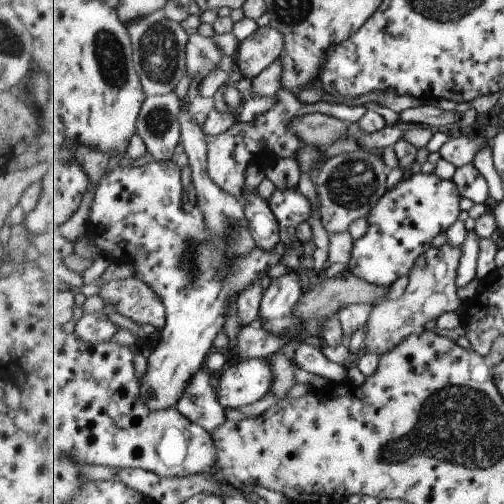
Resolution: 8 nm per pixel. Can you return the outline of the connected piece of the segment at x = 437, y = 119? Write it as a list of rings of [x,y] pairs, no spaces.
[[[424,104],[421,107],[405,109],[399,114],[399,121],[407,124],[425,124],[440,130],[453,130],[456,122],[461,120],[461,113],[441,110],[435,106]]]

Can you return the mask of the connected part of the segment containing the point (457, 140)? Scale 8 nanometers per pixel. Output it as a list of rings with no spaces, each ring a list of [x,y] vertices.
[[[453,133],[441,146],[439,153],[442,158],[455,164],[457,168],[461,168],[461,166],[473,164],[475,156],[485,148],[486,144],[491,147],[491,142],[492,140],[486,143],[482,135],[464,136]]]

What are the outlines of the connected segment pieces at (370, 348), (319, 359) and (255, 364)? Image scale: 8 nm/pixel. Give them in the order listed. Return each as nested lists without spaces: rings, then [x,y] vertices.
[[[442,245],[431,247],[423,256],[419,256],[413,270],[405,296],[400,299],[387,299],[381,302],[373,312],[365,328],[364,349],[368,353],[375,353],[381,359],[383,354],[397,348],[405,338],[411,334],[421,333],[423,326],[429,320],[438,319],[442,314],[456,312],[463,305],[457,296],[457,275],[463,258],[462,246]]]
[[[299,344],[295,352],[295,362],[301,370],[327,378],[330,382],[345,382],[347,377],[347,370],[343,365],[331,362],[320,348],[311,344]]]
[[[271,357],[238,360],[220,376],[217,398],[223,408],[247,406],[271,392],[274,380]]]

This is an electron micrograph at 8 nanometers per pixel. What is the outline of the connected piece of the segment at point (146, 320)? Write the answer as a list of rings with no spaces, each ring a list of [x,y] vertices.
[[[135,274],[123,280],[109,281],[101,286],[98,294],[106,304],[115,306],[116,312],[135,324],[151,324],[160,330],[166,326],[167,314],[164,302]]]

